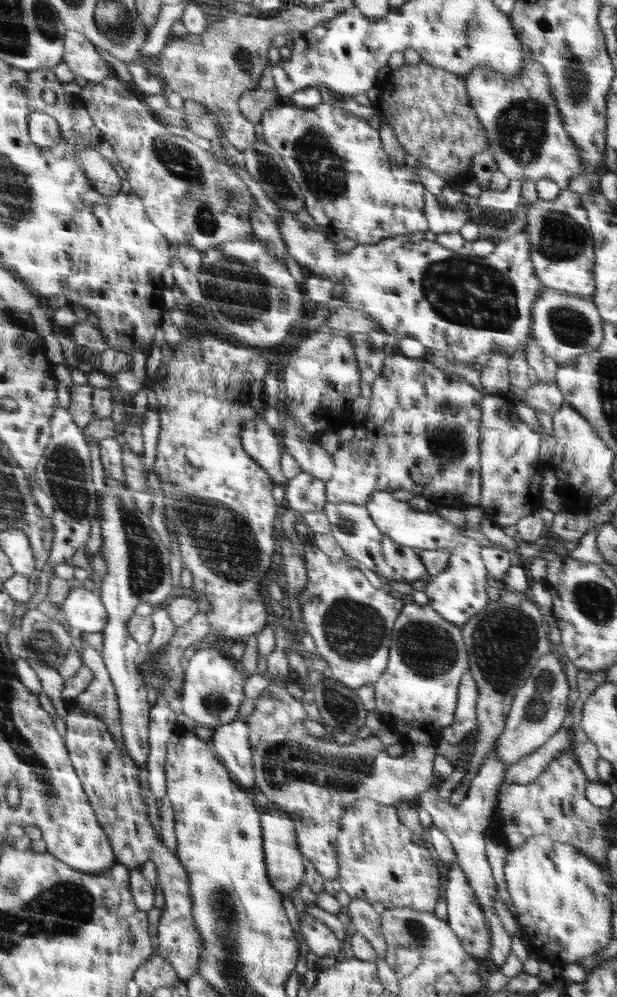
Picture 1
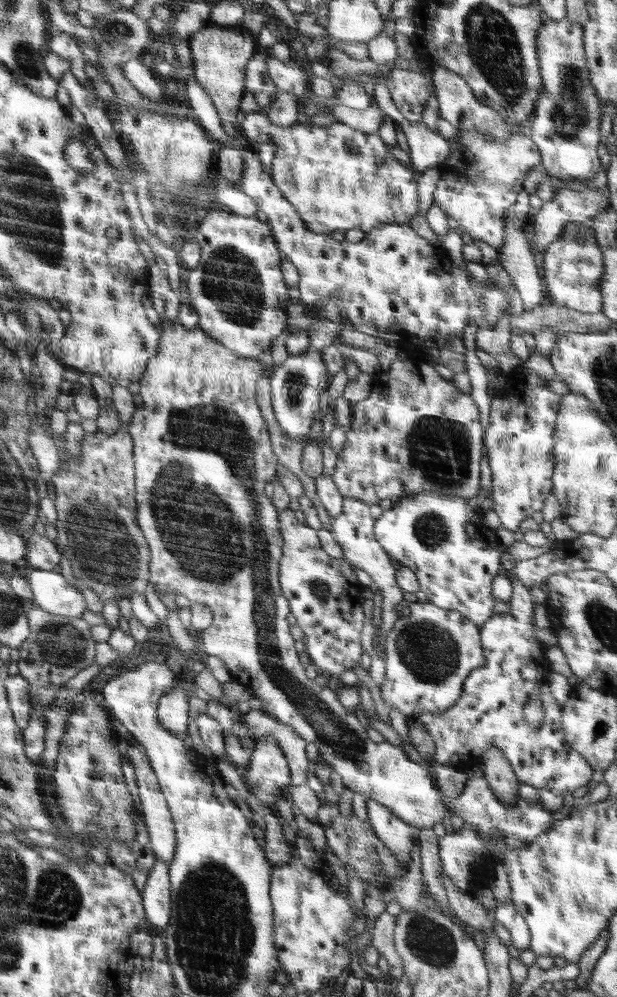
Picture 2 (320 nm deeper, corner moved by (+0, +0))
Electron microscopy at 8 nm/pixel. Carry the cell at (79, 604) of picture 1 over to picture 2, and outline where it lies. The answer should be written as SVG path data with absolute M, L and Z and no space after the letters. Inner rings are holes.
M34 569L27 575L33 602L42 610L67 617L80 617L87 609L83 595L66 582L62 573Z

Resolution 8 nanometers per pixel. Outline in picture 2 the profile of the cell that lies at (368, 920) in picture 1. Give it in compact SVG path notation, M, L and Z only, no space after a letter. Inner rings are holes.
M384 911L376 918L374 931L372 932L371 944L376 950L386 957L389 964L389 976L395 980L404 975L404 963L398 951L395 949L394 929L397 923L397 916Z

